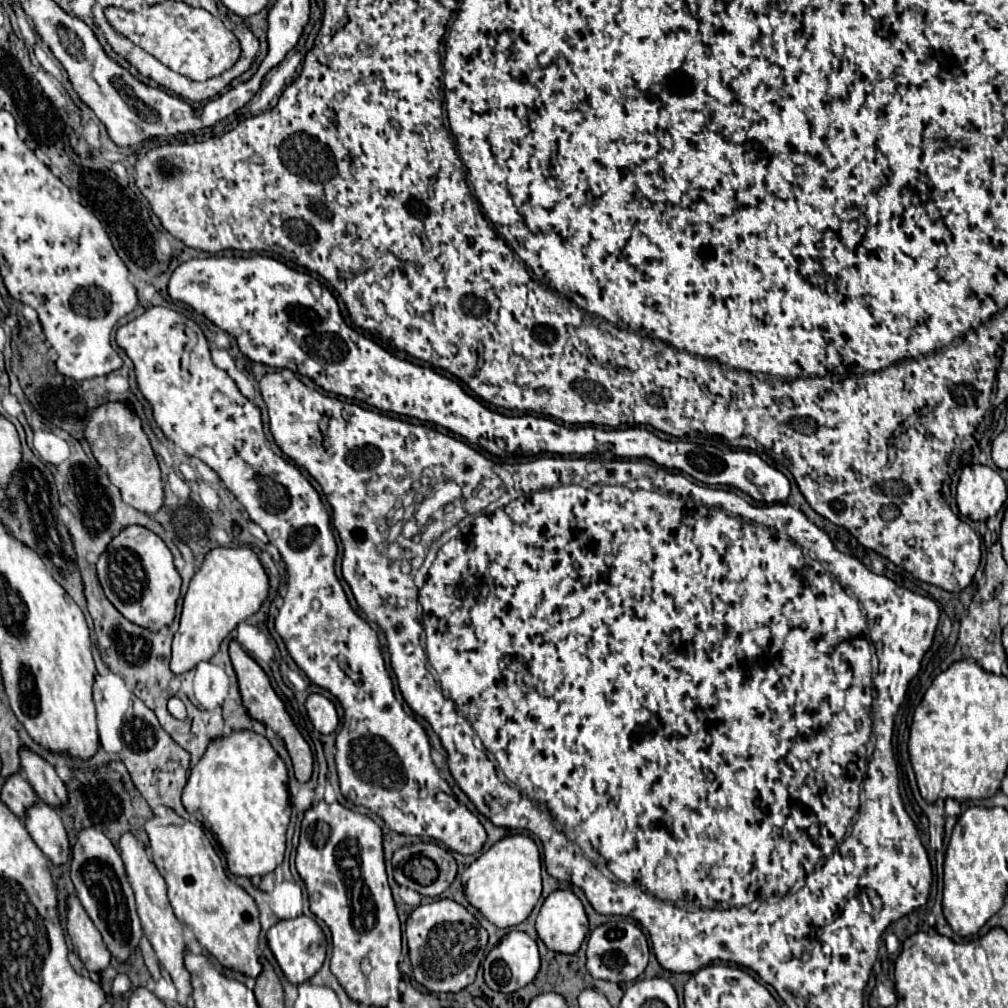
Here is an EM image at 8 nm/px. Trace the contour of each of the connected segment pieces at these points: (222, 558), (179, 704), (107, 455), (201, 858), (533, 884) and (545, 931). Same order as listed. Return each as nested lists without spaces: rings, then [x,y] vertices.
[[[217,547],[205,555],[203,565],[193,575],[189,589],[183,597],[183,613],[179,631],[173,637],[171,671],[187,673],[199,661],[209,661],[221,641],[239,625],[239,621],[259,611],[269,595],[269,577],[249,547]]]
[[[171,697],[169,699],[169,713],[177,719],[185,719],[187,717],[187,711],[185,711],[185,705],[183,701],[179,701],[179,697]]]
[[[109,401],[97,405],[85,425],[85,439],[91,445],[93,457],[107,471],[111,483],[119,487],[121,497],[127,505],[139,511],[155,515],[163,505],[163,477],[157,457],[151,449],[149,437],[143,431],[141,419],[121,401]]]
[[[169,809],[167,815],[155,815],[149,819],[145,829],[149,833],[153,863],[167,883],[175,917],[191,927],[201,947],[207,949],[225,969],[257,979],[263,973],[263,965],[257,955],[261,931],[257,903],[241,885],[227,877],[219,855],[205,837],[205,831]]]
[[[509,835],[467,867],[463,873],[465,895],[497,927],[515,927],[529,917],[541,897],[541,871],[541,855],[535,841],[527,835]]]
[[[557,889],[543,901],[537,915],[537,935],[551,951],[577,953],[587,933],[587,915],[573,891]]]

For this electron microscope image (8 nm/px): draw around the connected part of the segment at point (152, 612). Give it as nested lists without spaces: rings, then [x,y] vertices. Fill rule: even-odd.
[[[141,525],[125,527],[101,553],[97,561],[97,575],[105,597],[131,623],[149,631],[159,631],[161,627],[171,625],[177,599],[181,595],[181,577],[173,565],[169,547],[159,535]]]

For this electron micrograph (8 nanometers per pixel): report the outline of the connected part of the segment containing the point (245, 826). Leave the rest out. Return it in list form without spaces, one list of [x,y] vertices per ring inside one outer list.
[[[243,729],[243,731],[231,731],[227,737],[213,739],[205,755],[197,761],[197,765],[189,773],[187,785],[183,789],[183,807],[187,809],[187,813],[195,815],[205,829],[209,829],[215,835],[217,843],[221,845],[227,857],[227,867],[233,875],[263,877],[283,861],[285,831],[291,815],[287,767],[267,737]]]

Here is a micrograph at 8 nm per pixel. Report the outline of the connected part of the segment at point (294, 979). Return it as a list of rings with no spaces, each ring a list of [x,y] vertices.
[[[307,915],[279,921],[277,925],[273,925],[267,931],[267,941],[269,941],[269,947],[271,947],[277,963],[281,965],[285,977],[295,985],[311,979],[321,969],[321,965],[325,961],[327,939],[323,935],[323,929],[317,925],[317,921],[307,917]]]

